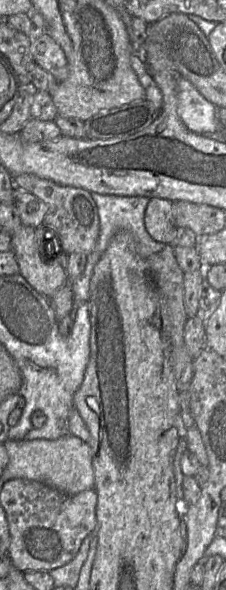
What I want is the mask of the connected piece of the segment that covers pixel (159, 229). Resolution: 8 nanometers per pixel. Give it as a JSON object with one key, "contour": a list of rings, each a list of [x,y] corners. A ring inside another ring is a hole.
{"contour":[[[150,198],[145,210],[144,224],[150,236],[161,243],[171,244],[176,238],[172,202],[163,198]]]}

